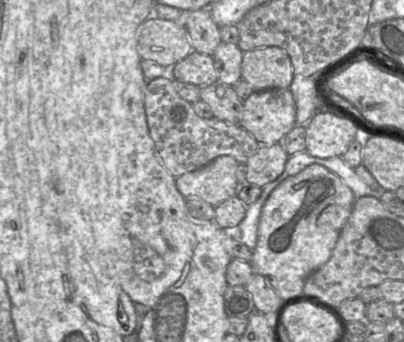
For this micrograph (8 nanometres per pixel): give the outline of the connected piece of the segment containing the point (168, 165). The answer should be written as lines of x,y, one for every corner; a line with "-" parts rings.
169,75
147,81
144,108
150,137
156,153
167,171
175,178
198,170
219,156
231,156
244,163
256,153
260,144
239,124
231,124
218,118
198,116
191,103
176,91

